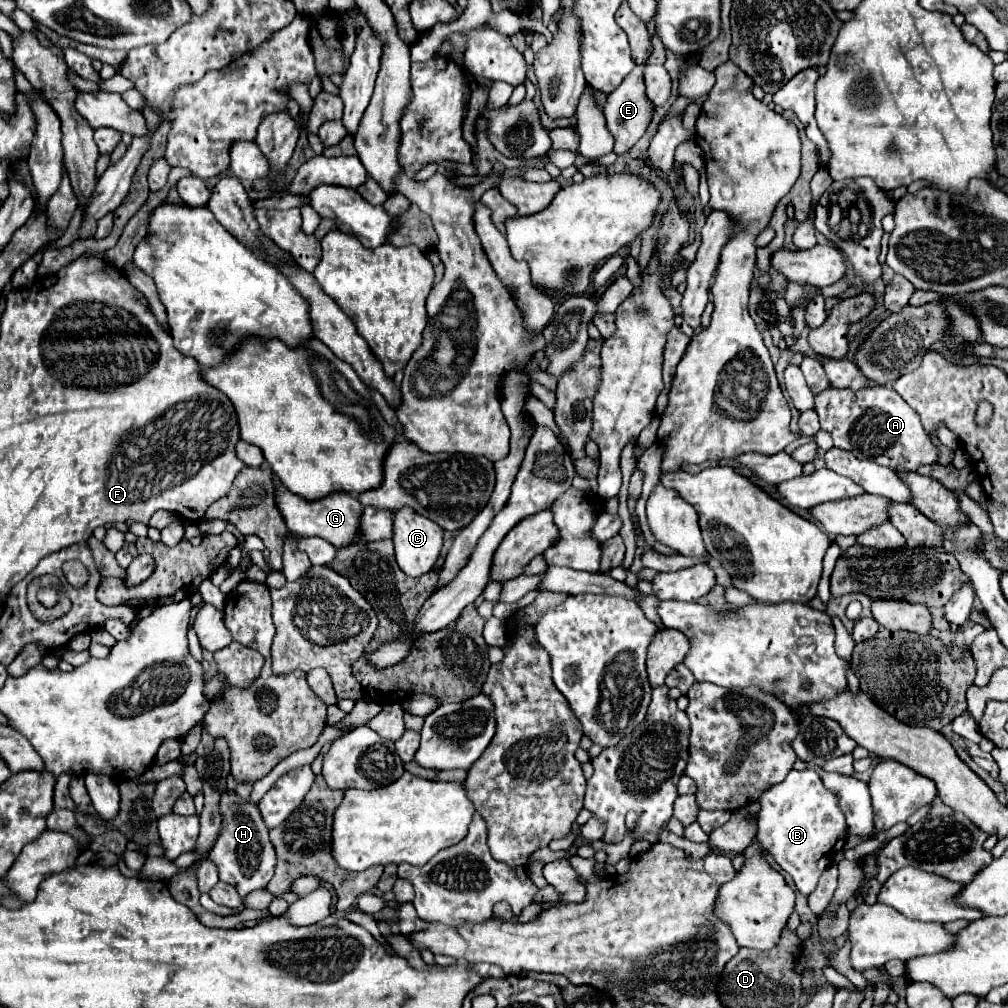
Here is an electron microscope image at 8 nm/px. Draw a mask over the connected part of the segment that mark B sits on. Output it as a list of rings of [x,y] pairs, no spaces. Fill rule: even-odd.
[[[808,764],[808,768],[792,770],[786,780],[766,788],[758,802],[762,806],[758,812],[758,840],[762,848],[792,876],[796,888],[810,896],[820,874],[828,868],[830,856],[836,856],[846,844],[848,826],[838,808],[838,798],[824,790],[816,766]]]

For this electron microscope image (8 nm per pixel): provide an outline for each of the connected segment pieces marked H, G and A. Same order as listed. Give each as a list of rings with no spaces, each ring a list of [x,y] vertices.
[[[224,790],[220,794],[220,816],[222,816],[222,832],[208,854],[218,868],[220,880],[238,888],[238,894],[244,898],[252,890],[266,888],[276,868],[276,850],[272,848],[268,828],[258,810],[258,804],[250,802],[250,798],[238,796],[234,790]]]
[[[272,476],[272,478],[274,478],[276,506],[278,506],[282,518],[284,518],[284,522],[292,534],[296,534],[296,536],[318,536],[318,538],[328,540],[336,548],[348,546],[356,540],[356,526],[358,526],[360,514],[364,510],[364,506],[360,506],[360,502],[356,502],[356,496],[332,492],[332,494],[318,498],[318,500],[304,500],[298,494],[288,492],[286,486],[276,476]]]
[[[830,386],[826,390],[822,390],[820,394],[816,394],[814,398],[814,410],[820,416],[820,426],[822,430],[826,430],[836,448],[842,450],[850,450],[856,458],[868,458],[880,466],[888,466],[892,470],[916,470],[922,464],[934,464],[938,450],[936,446],[930,442],[928,434],[924,432],[922,424],[920,424],[920,416],[904,402],[904,398],[888,386],[866,386],[864,390],[850,390],[850,388],[836,388]]]

